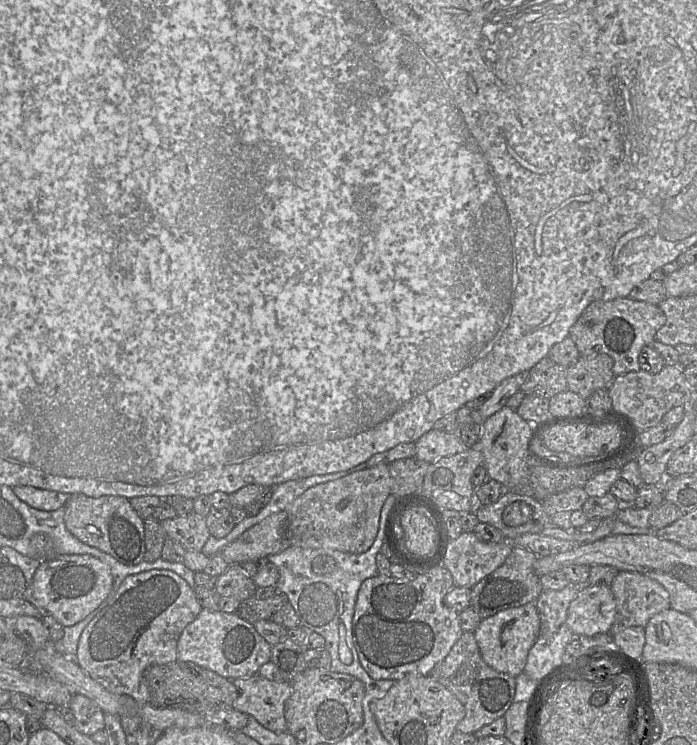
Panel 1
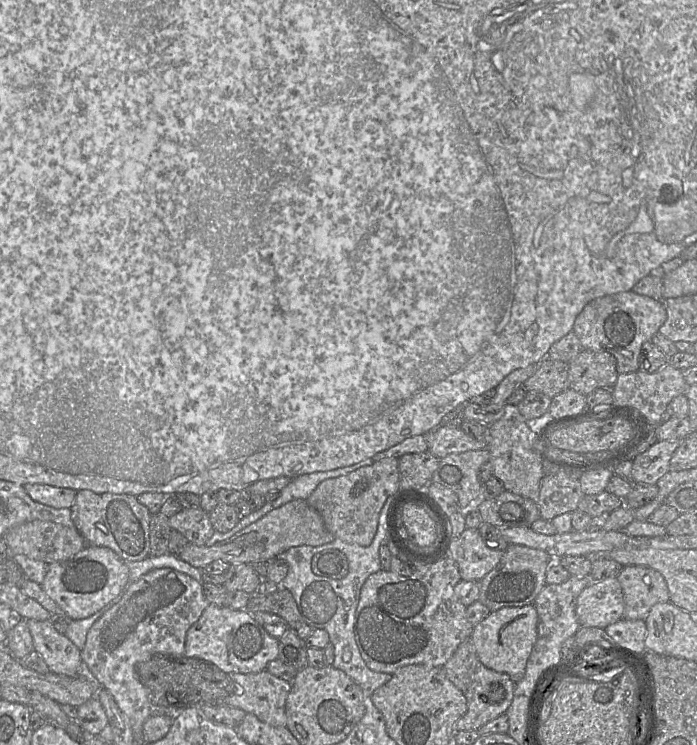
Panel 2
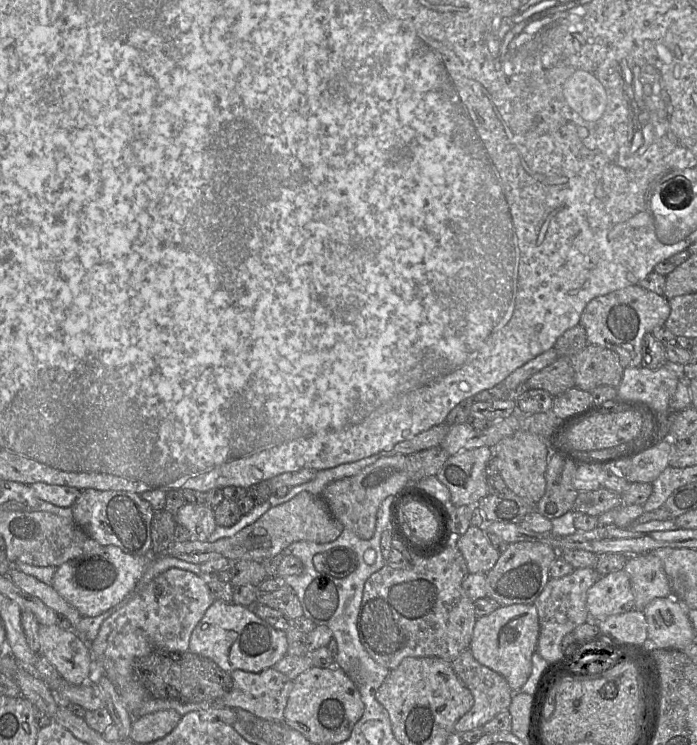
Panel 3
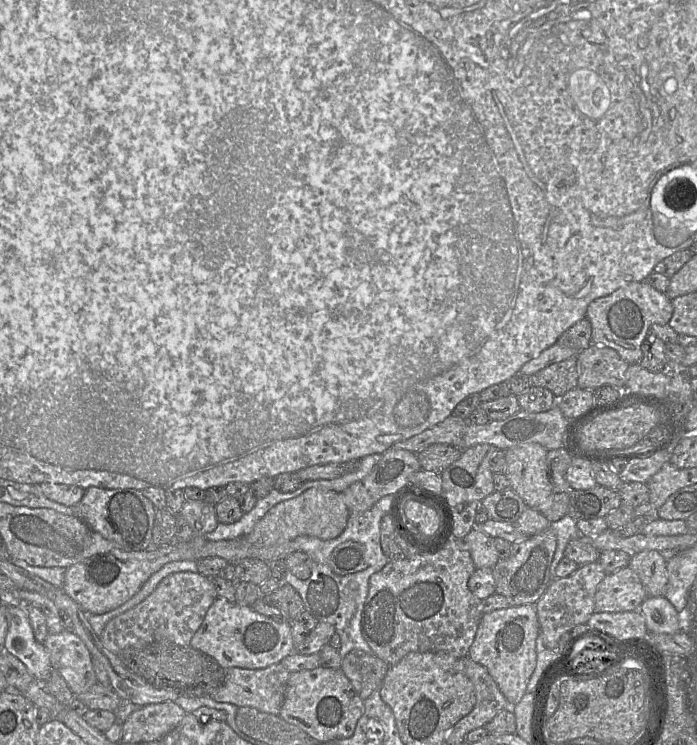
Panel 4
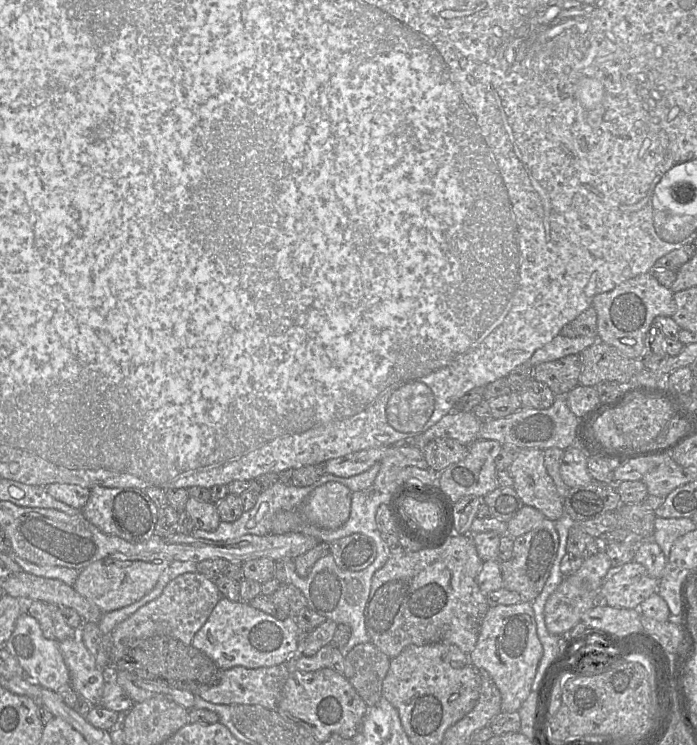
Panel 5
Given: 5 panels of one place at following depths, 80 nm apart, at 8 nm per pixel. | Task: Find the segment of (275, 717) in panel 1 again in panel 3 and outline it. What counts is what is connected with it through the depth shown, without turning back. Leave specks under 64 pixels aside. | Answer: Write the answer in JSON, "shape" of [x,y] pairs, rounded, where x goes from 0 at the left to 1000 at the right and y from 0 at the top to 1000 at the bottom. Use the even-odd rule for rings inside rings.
{"shape":[[[393,895],[370,903],[349,899],[334,899],[329,903],[333,911],[333,925],[317,937],[323,949],[349,952],[385,968],[406,968],[407,953],[420,913],[397,901]]]}

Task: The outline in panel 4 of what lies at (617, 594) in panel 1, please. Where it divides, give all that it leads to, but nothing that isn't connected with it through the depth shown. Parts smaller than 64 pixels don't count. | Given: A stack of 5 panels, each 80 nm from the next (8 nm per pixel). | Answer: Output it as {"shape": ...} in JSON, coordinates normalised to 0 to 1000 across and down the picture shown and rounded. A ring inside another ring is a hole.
{"shape":[[[941,738],[905,744],[902,761],[917,773],[930,801],[953,800],[958,781],[957,750]]]}

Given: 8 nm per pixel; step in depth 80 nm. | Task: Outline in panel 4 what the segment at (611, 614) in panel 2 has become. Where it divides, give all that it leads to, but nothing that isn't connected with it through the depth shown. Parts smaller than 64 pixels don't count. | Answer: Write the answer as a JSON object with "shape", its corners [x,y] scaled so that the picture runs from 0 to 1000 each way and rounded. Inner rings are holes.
{"shape":[[[902,761],[871,770],[854,797],[854,821],[917,819],[930,801],[917,773]]]}

